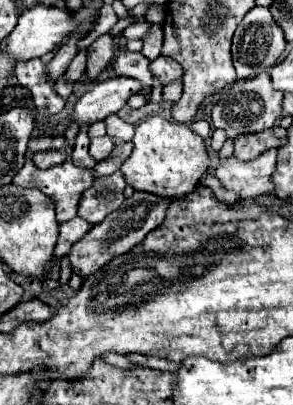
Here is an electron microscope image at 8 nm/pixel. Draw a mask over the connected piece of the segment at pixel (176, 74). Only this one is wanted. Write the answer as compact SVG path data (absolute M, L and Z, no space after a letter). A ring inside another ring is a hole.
M157 56L153 62L151 62L151 72L153 76L157 76L161 80L161 84L169 84L173 80L179 80L183 76L183 68L173 60L173 58L163 58L163 56Z

